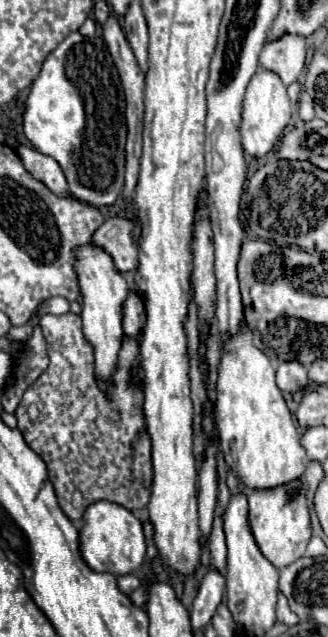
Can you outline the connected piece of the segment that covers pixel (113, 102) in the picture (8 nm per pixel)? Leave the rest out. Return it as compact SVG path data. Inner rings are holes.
M73 32L47 56L39 76L31 84L27 108L23 114L23 130L27 140L41 154L47 154L59 162L69 184L69 194L73 198L95 208L115 204L125 182L125 96L117 68L109 56L103 38L87 38L79 32Z

